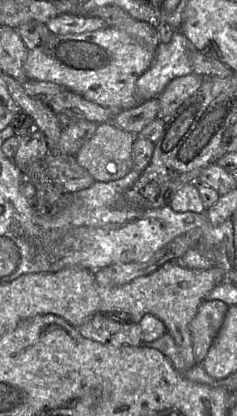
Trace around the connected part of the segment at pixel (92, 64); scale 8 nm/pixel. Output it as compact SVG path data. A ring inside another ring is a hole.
M113 26L81 34L53 34L38 47L29 50L24 70L31 80L54 82L81 95L83 98L114 111L127 110L140 102L136 96L138 78L151 66L155 51L138 43L126 32Z

